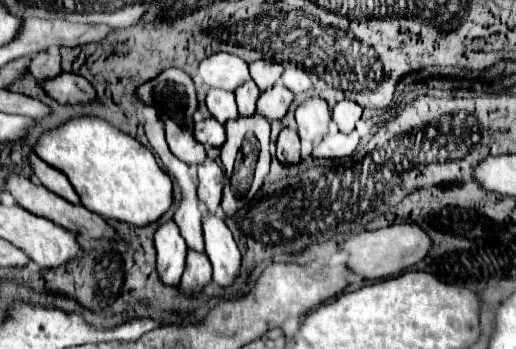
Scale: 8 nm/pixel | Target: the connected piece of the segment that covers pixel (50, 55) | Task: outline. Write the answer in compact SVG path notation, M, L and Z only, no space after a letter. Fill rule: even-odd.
M47 49L37 53L31 63L29 63L29 71L37 81L43 81L47 77L55 77L61 73L59 67L59 49Z

